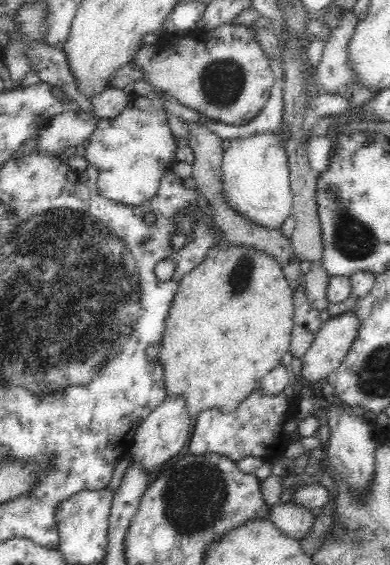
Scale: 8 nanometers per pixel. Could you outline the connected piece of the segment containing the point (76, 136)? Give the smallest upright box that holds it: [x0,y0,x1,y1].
[35,108,99,157]

